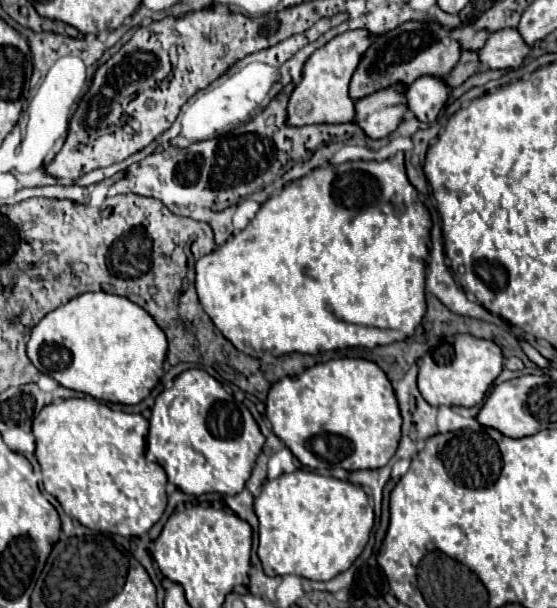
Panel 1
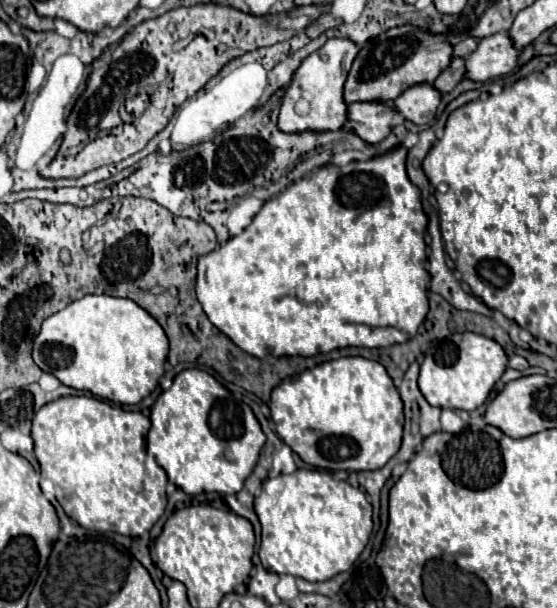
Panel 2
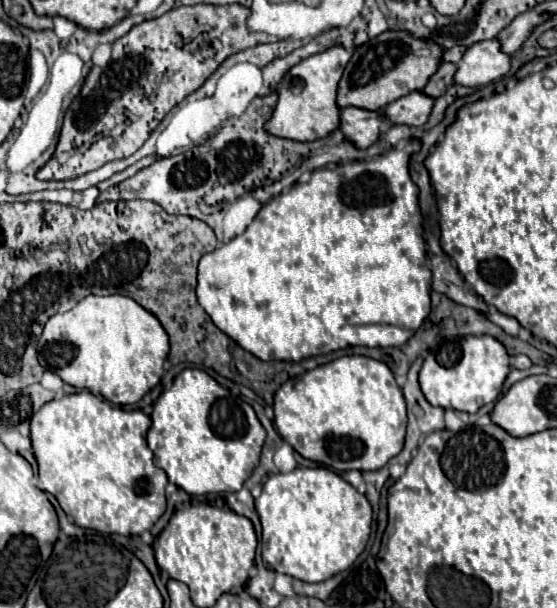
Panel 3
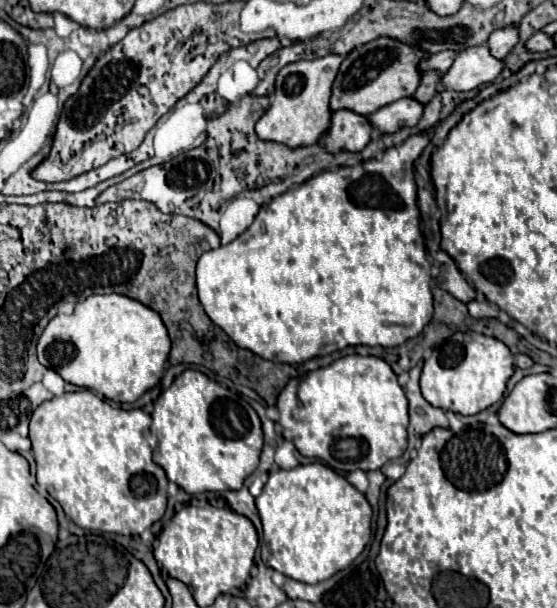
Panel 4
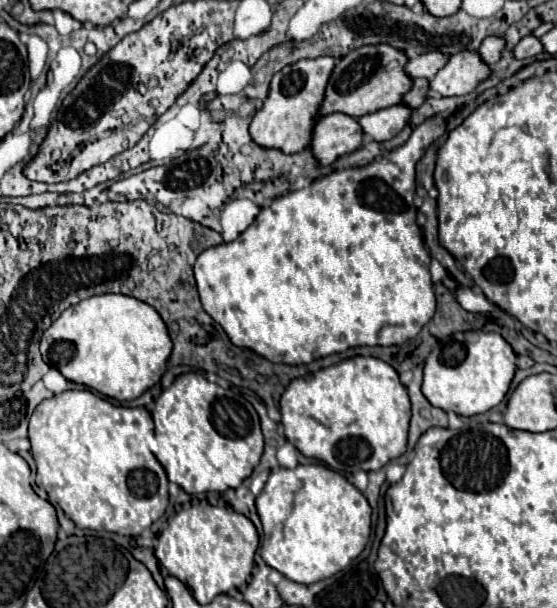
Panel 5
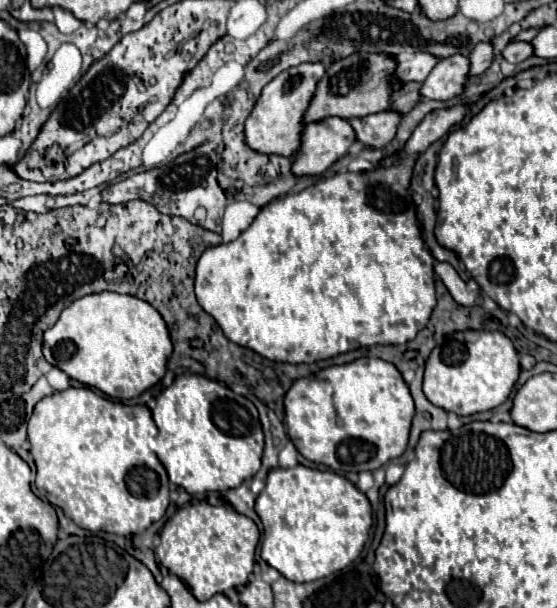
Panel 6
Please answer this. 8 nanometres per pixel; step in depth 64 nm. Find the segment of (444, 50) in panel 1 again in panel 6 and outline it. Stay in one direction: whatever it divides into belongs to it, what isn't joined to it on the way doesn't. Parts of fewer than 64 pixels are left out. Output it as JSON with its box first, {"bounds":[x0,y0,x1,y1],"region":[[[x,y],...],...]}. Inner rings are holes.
{"bounds":[304,54,400,124],"region":[[[352,54],[348,58],[334,62],[316,86],[316,92],[304,112],[304,124],[318,122],[330,116],[348,120],[388,110],[392,90],[400,88],[400,84],[390,84],[394,68],[396,68],[394,58],[386,54]]]}

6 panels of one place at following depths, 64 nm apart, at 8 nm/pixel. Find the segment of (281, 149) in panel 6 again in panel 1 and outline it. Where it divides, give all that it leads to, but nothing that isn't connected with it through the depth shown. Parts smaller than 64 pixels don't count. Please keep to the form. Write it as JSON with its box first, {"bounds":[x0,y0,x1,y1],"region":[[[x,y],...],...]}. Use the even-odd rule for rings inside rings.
{"bounds":[288,30,372,124],"region":[[[348,30],[318,48],[302,68],[302,80],[294,86],[288,100],[288,124],[344,124],[354,120],[354,102],[348,96],[348,84],[362,54],[370,48],[372,38],[366,30]]]}

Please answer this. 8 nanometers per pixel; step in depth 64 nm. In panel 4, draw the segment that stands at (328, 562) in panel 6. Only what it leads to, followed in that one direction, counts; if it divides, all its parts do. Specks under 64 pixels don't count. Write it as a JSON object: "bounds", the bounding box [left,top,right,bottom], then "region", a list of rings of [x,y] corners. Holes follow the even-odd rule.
{"bounds":[256,462,372,584],"region":[[[314,462],[274,472],[256,498],[264,526],[262,560],[284,576],[316,584],[344,570],[370,540],[372,508],[362,492],[332,468]]]}

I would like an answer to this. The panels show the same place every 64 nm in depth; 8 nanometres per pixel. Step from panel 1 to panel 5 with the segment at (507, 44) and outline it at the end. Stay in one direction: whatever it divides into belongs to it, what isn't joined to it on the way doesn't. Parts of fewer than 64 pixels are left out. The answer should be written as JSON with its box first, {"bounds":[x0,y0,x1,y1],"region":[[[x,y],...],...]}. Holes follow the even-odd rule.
{"bounds":[430,52,490,96],"region":[[[458,52],[450,56],[444,68],[430,80],[430,92],[440,96],[464,96],[488,76],[490,68],[480,60],[478,52]]]}

